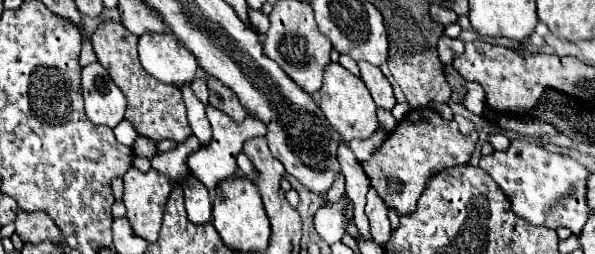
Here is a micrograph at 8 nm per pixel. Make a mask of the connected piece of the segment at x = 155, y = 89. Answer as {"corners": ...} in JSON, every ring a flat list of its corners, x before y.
{"corners":[[105,21,95,35,91,37,93,49,97,53,99,63,109,71,115,85,123,91,127,99,125,119,135,127,135,131,151,141,171,139,175,143,183,143,189,135,193,135,189,121,187,121,187,107,181,95,181,89,175,85,167,85,157,81,155,77,147,75,137,59,137,35,125,31,121,23]]}

